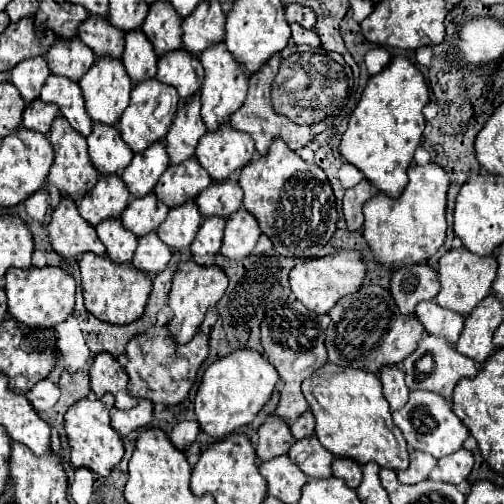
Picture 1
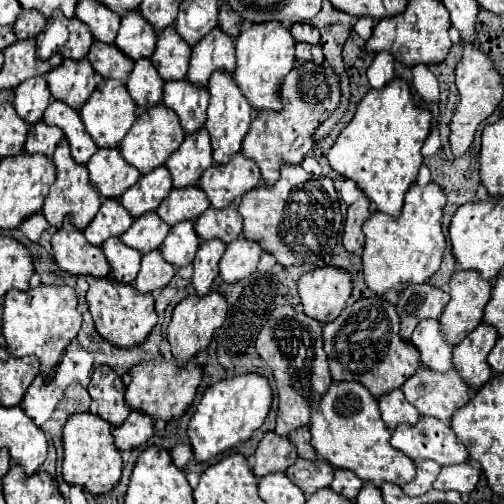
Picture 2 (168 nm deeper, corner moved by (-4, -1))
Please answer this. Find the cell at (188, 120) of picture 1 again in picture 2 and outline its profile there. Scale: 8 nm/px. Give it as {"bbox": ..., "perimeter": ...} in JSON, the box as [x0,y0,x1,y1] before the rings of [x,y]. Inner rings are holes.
{"bbox":[166,126,212,188],"perimeter":[[[202,126],[200,130],[184,136],[180,148],[174,150],[174,154],[168,158],[166,168],[172,174],[172,186],[184,188],[184,186],[198,184],[200,174],[210,164],[212,164],[210,136],[206,126]]]}

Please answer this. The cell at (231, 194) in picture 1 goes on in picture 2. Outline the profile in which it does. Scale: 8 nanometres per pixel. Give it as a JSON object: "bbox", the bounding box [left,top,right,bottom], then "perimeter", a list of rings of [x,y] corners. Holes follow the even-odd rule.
{"bbox":[196,204,242,244],"perimeter":[[[230,204],[220,210],[216,208],[212,210],[210,206],[208,210],[204,210],[204,214],[200,214],[200,218],[196,218],[196,234],[202,240],[220,238],[222,242],[228,244],[240,232],[242,232],[242,218],[240,218],[236,204]]]}

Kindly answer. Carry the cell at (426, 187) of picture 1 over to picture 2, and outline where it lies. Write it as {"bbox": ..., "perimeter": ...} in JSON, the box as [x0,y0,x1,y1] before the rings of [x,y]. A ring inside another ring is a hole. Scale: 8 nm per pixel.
{"bbox":[362,182,446,294],"perimeter":[[[428,182],[426,186],[412,184],[404,198],[404,208],[398,218],[392,218],[384,212],[372,212],[372,216],[364,222],[364,254],[362,268],[364,280],[370,290],[376,294],[384,294],[386,290],[404,290],[404,284],[422,284],[430,278],[442,262],[446,250],[446,238],[442,232],[442,210],[446,206],[446,194],[436,182]]]}

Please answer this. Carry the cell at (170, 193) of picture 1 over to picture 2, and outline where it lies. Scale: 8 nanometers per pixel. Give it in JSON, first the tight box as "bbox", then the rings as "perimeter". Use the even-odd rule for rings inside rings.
{"bbox":[158,186,208,226],"perimeter":[[[186,186],[186,188],[172,188],[170,194],[158,206],[158,216],[174,226],[182,220],[196,220],[208,208],[208,196],[200,186]]]}

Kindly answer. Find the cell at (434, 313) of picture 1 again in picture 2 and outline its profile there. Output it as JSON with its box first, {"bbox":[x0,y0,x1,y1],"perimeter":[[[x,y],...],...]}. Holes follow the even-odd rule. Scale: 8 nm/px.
{"bbox":[412,318,454,370],"perimeter":[[[436,318],[422,320],[416,330],[412,332],[412,344],[420,350],[420,360],[424,366],[430,366],[434,370],[450,370],[452,364],[452,350],[454,344],[450,344],[442,332],[442,324]]]}

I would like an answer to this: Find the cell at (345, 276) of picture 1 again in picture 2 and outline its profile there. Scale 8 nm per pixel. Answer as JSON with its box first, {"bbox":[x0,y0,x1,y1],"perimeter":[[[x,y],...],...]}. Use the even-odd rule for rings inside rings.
{"bbox":[298,266,352,324],"perimeter":[[[336,266],[314,268],[298,280],[298,294],[310,318],[322,324],[332,322],[352,296],[352,274]]]}

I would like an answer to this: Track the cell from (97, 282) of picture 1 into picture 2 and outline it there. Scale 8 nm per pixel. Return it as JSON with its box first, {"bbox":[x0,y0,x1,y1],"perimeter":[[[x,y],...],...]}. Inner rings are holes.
{"bbox":[86,276,158,346],"perimeter":[[[86,276],[86,278],[90,284],[86,292],[86,302],[92,314],[92,320],[96,324],[96,330],[116,346],[136,346],[136,342],[142,342],[144,336],[148,336],[150,330],[156,326],[156,320],[158,320],[154,312],[152,294],[142,294],[132,284],[118,282],[110,276],[106,278]]]}

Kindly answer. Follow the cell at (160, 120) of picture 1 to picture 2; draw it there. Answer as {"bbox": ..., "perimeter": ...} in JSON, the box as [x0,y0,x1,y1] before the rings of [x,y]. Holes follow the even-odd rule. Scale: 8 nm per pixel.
{"bbox":[120,104,184,174],"perimeter":[[[156,104],[156,106],[150,106],[146,108],[138,118],[136,122],[132,124],[132,128],[128,130],[128,134],[124,136],[122,144],[120,144],[120,150],[122,150],[122,156],[124,160],[128,160],[128,164],[136,166],[142,174],[154,170],[156,166],[162,166],[168,156],[180,146],[180,142],[184,140],[184,130],[180,128],[180,118],[176,118],[176,114],[172,110],[168,110],[168,106],[164,104]]]}

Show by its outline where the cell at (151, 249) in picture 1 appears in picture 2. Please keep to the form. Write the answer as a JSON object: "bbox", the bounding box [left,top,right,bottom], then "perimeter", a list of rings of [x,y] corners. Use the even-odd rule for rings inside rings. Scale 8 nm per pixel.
{"bbox":[134,248,174,292],"perimeter":[[[156,248],[142,256],[142,268],[134,280],[134,286],[138,288],[138,292],[154,292],[164,288],[174,274],[174,266],[168,264],[162,252]]]}

